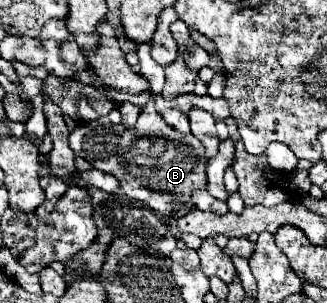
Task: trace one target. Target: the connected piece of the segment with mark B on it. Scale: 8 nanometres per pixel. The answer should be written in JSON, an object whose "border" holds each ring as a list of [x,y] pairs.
{"border":[[[153,104],[141,110],[135,128],[111,124],[111,120],[103,116],[97,122],[79,124],[69,134],[69,144],[73,152],[91,162],[93,168],[115,176],[127,198],[147,204],[161,216],[181,218],[189,214],[195,210],[193,192],[207,188],[205,146],[193,138],[193,134],[175,132]]]}

